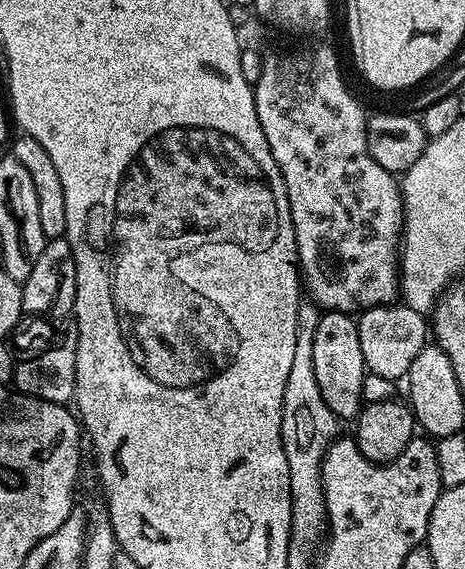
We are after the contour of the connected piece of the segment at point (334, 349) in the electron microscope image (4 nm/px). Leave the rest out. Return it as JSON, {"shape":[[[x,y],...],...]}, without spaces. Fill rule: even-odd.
{"shape":[[[324,312],[320,316],[313,335],[313,371],[317,375],[317,387],[321,387],[321,400],[333,411],[336,418],[354,419],[364,404],[362,381],[365,374],[361,339],[356,318],[350,313]]]}

